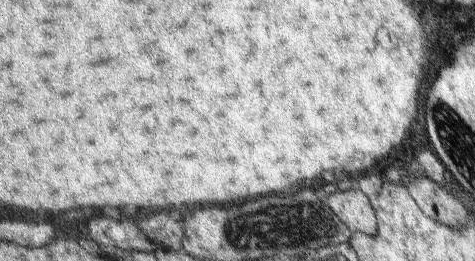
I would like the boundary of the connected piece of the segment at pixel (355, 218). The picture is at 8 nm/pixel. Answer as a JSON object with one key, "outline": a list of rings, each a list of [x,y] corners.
{"outline":[[[358,186],[348,191],[335,192],[328,196],[331,210],[354,233],[365,233],[375,236],[378,233],[377,204]]]}

